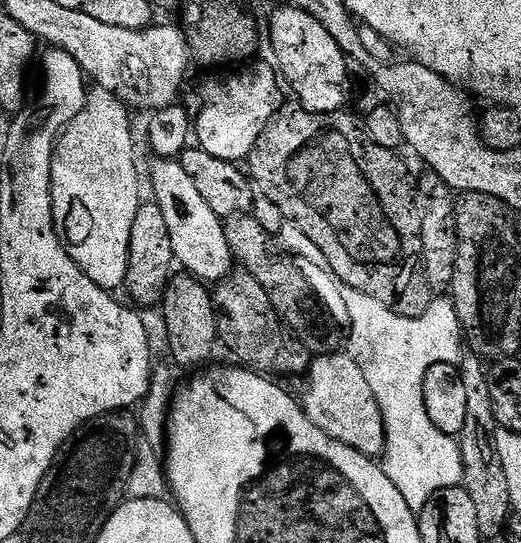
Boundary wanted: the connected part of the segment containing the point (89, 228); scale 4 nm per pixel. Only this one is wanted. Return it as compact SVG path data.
M94 109L77 113L66 122L54 147L54 158L50 168L50 190L52 191L52 211L54 229L66 254L78 264L80 271L107 291L121 290L126 284L130 240L132 239L132 219L140 204L138 198L138 165L134 162L134 137L130 129L118 117Z

